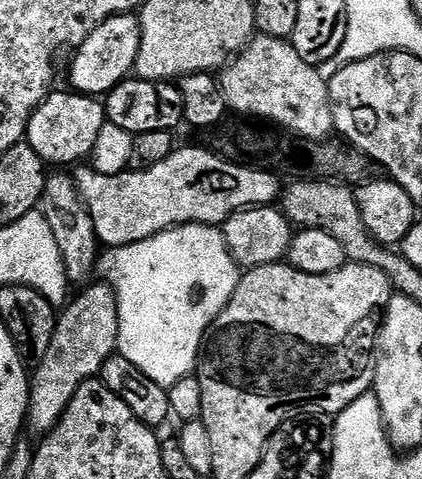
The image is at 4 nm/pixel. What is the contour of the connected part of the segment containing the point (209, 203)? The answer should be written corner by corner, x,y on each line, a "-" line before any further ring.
177,147
158,166
150,166
145,172
129,170
117,176
98,174
91,166
77,167
74,179
90,218
94,218
94,230
101,245
121,248
177,224
220,226
241,208
268,206
275,196
277,199
281,195
282,184
263,172
260,169
263,167
245,166
212,152

